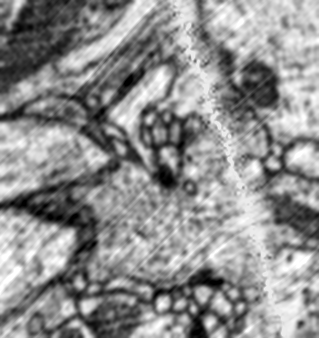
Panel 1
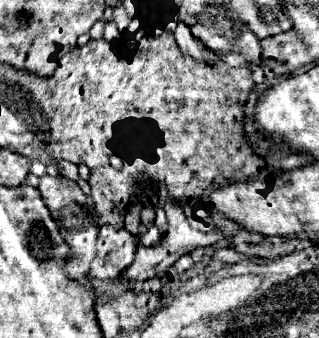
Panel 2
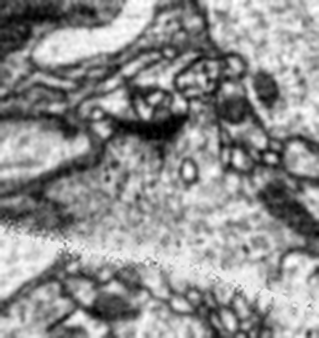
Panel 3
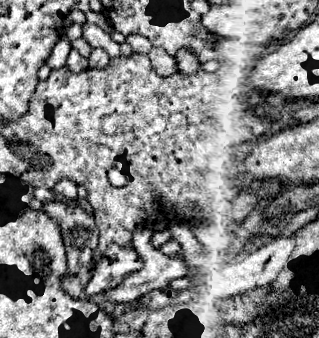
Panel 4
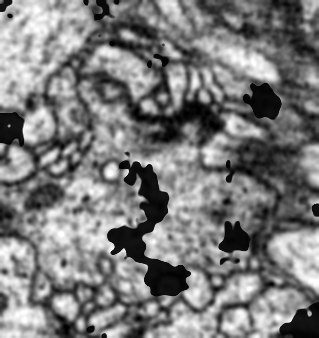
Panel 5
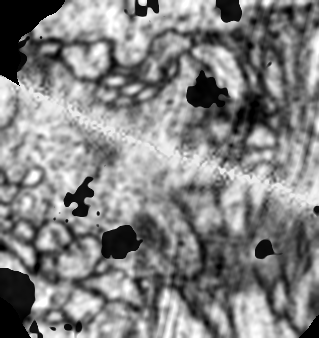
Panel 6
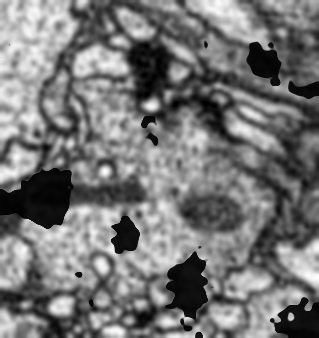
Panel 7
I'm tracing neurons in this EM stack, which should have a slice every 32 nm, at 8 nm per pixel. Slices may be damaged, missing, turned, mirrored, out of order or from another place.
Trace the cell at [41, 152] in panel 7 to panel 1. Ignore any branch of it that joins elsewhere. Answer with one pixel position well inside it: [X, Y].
[306, 158]

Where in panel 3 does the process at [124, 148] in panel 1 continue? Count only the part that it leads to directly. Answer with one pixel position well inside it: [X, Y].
[104, 128]

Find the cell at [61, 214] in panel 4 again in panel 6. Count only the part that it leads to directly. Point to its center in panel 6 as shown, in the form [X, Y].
[168, 45]

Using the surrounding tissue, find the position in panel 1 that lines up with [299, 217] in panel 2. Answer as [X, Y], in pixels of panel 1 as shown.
[33, 142]

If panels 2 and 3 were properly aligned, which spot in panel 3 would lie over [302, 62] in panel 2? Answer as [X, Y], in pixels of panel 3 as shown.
[29, 296]

